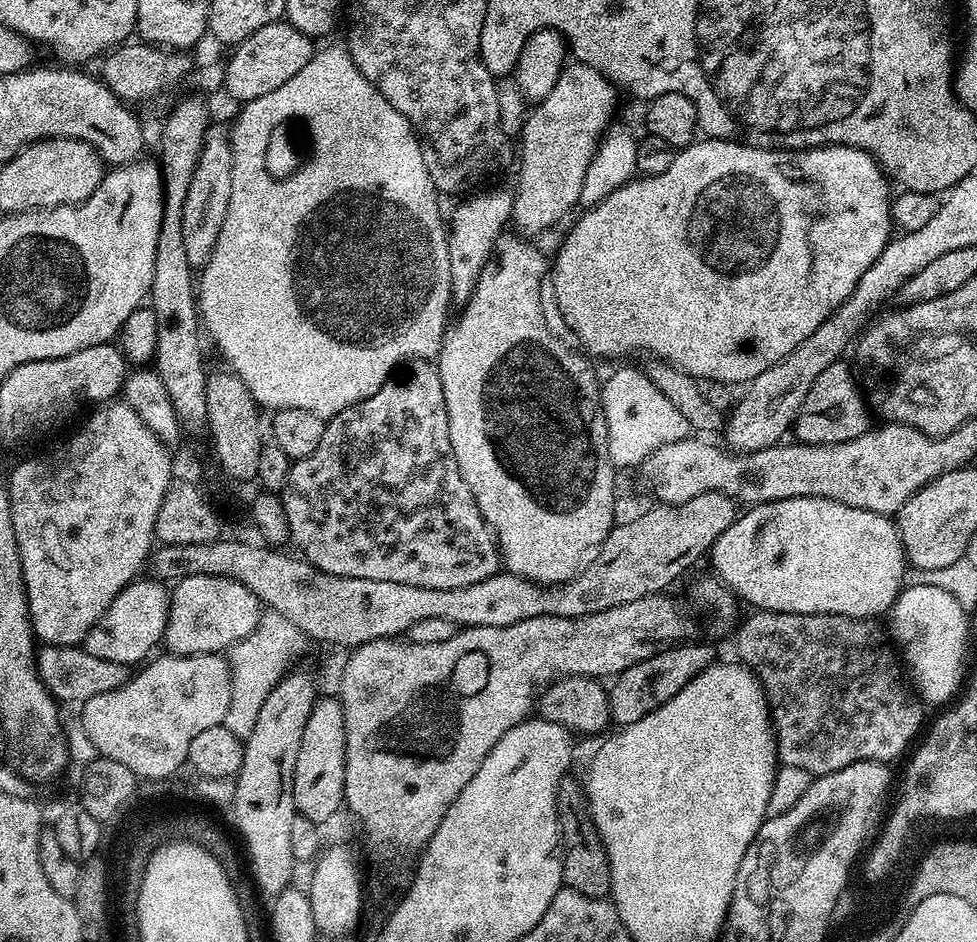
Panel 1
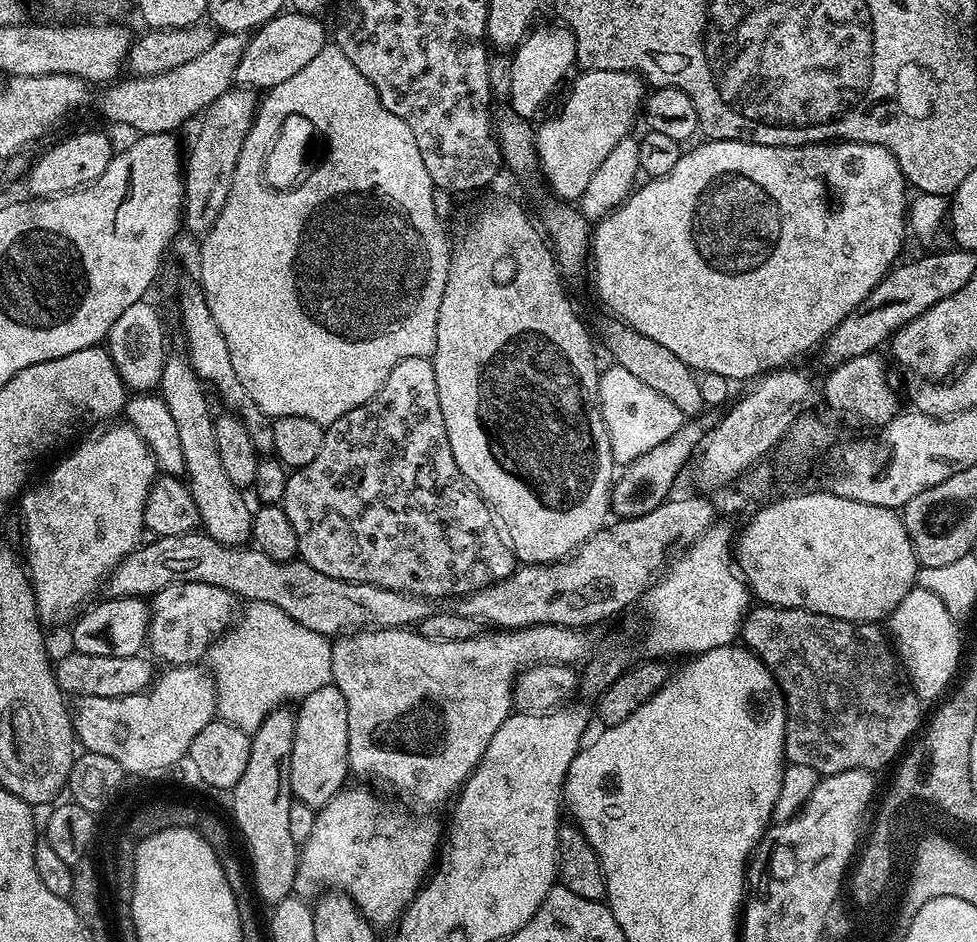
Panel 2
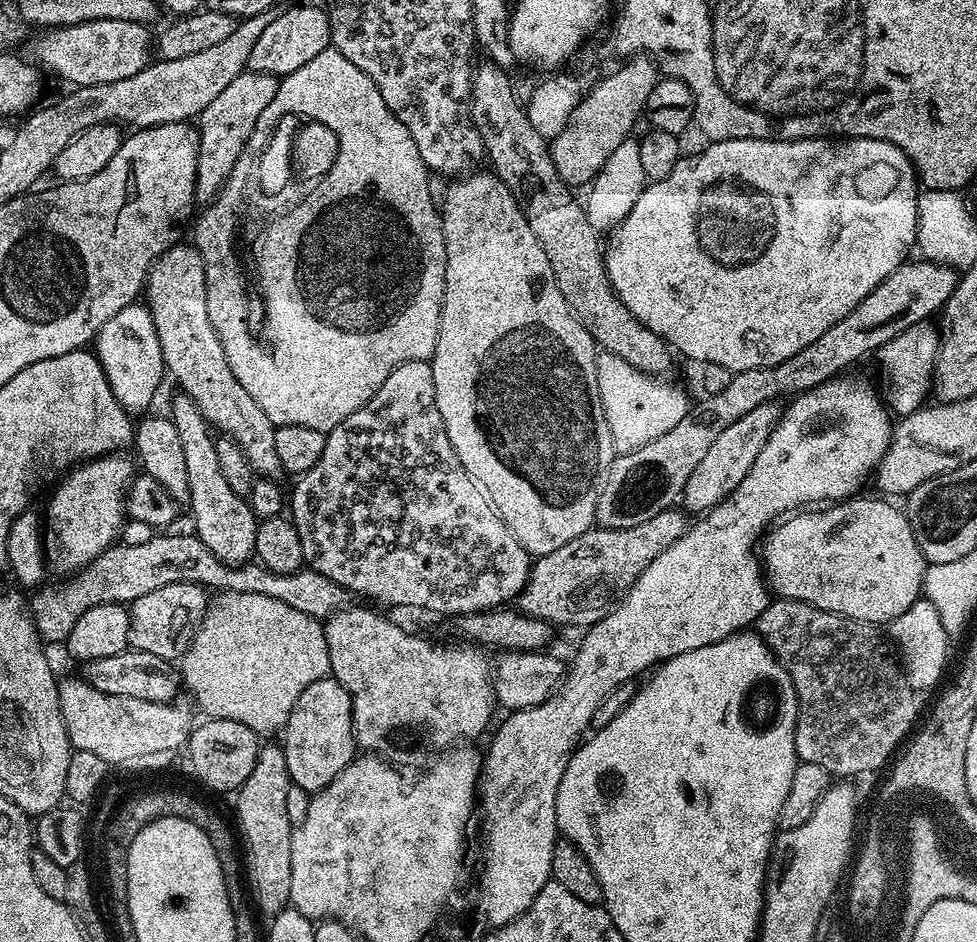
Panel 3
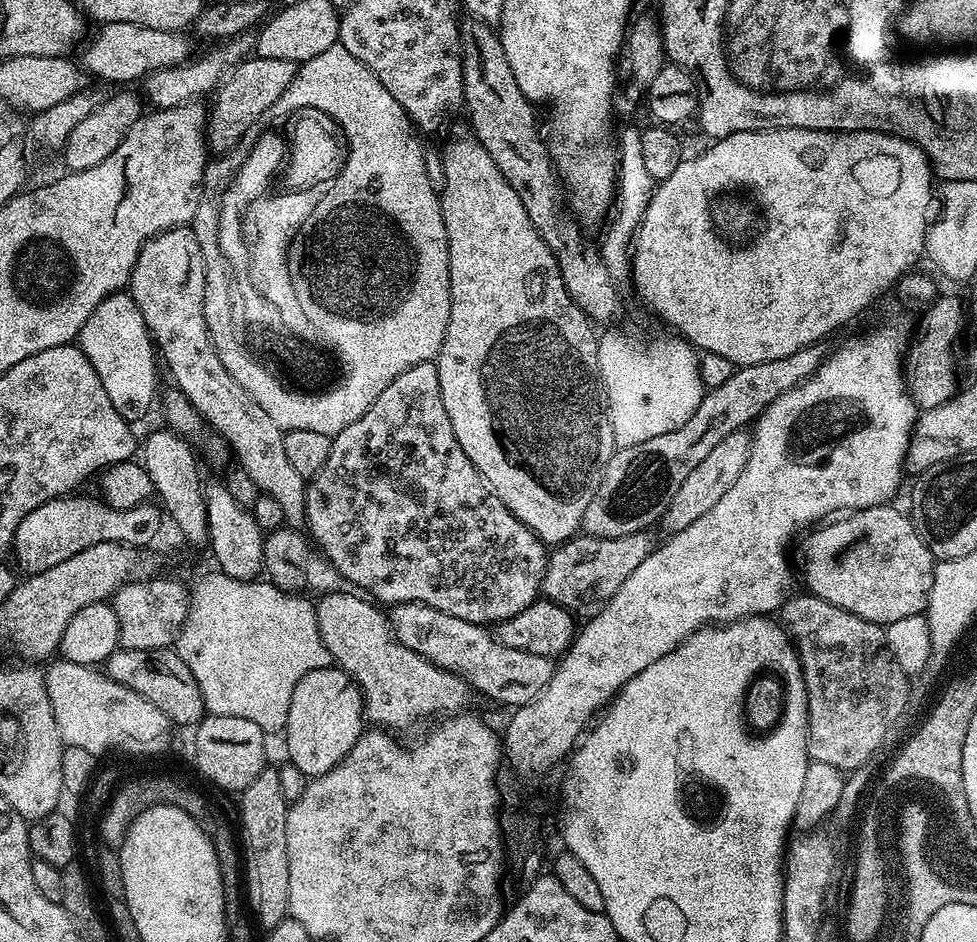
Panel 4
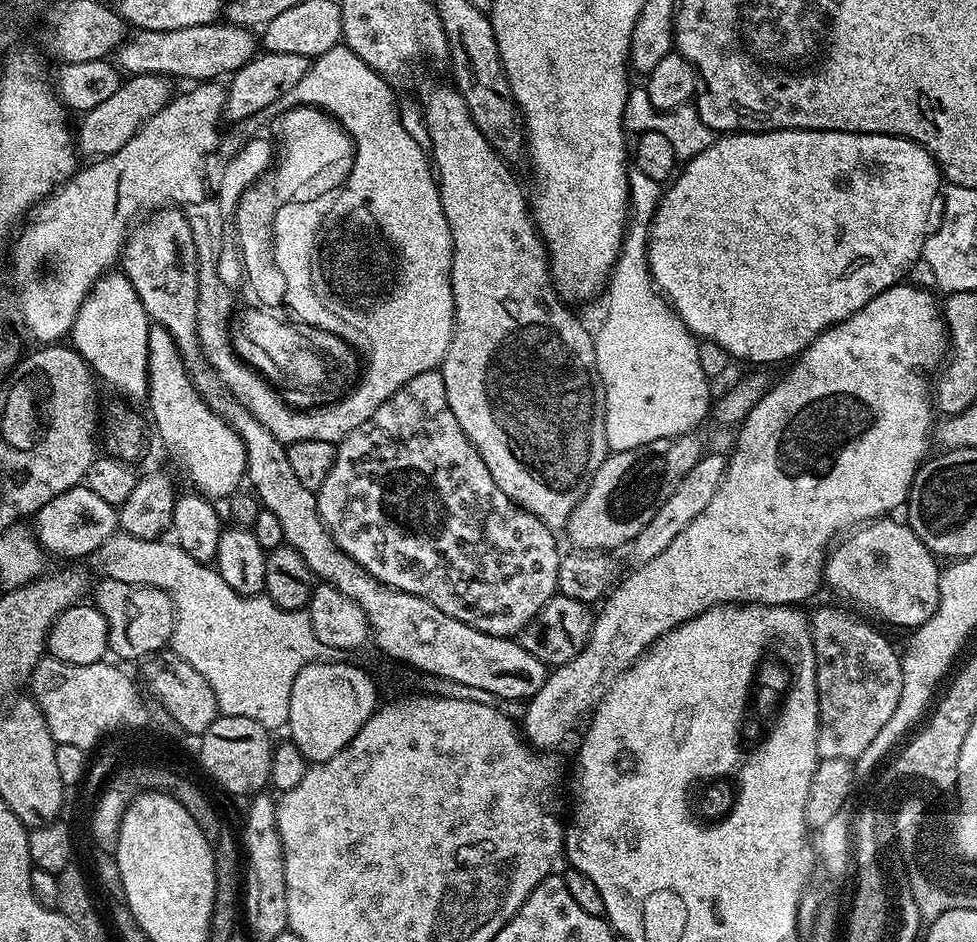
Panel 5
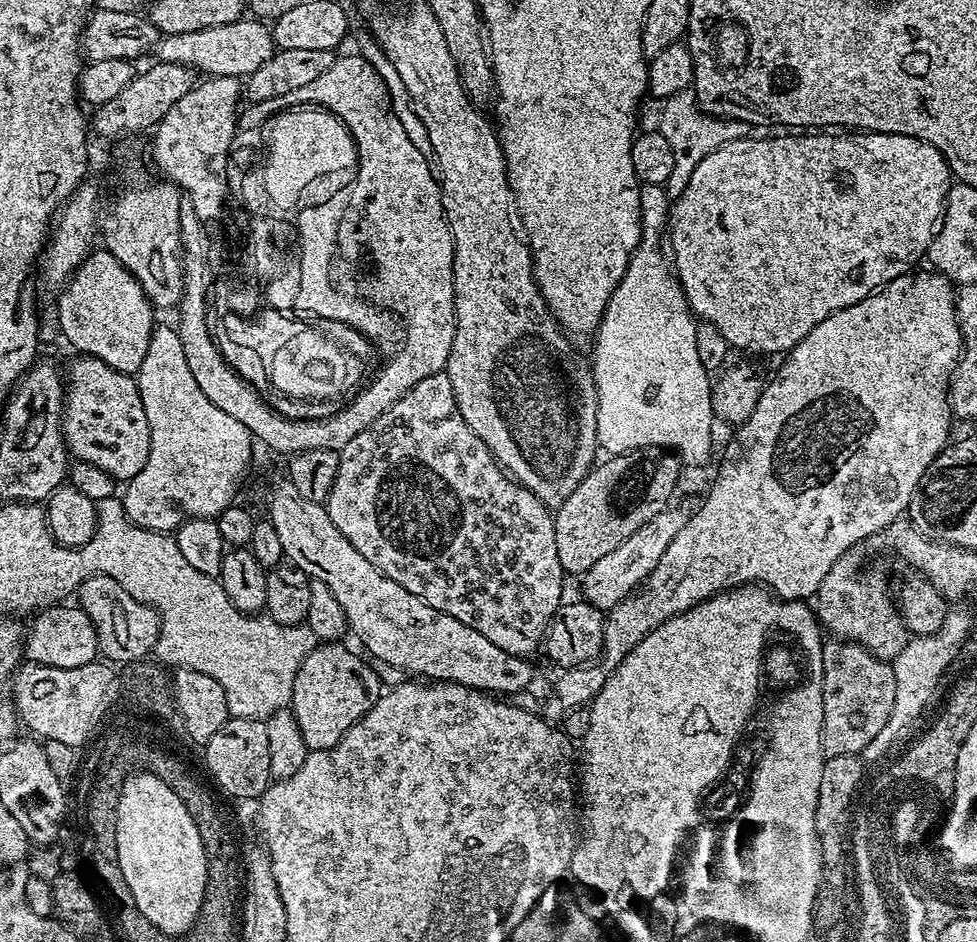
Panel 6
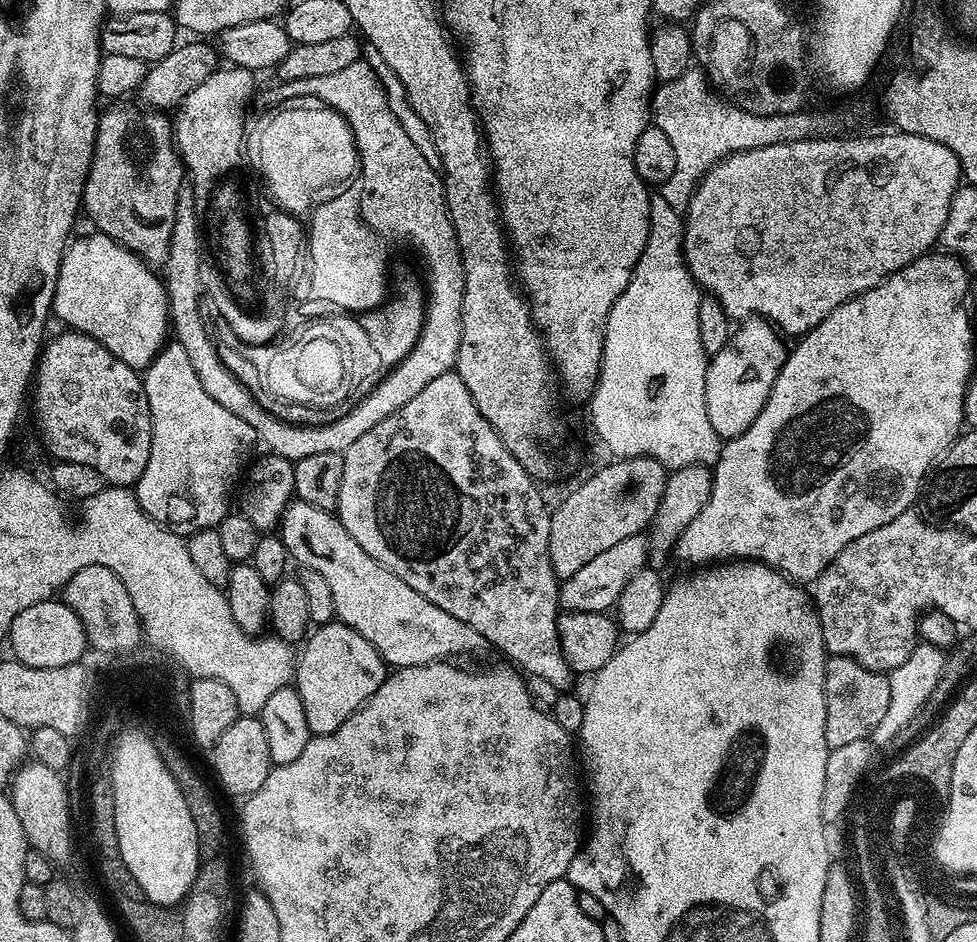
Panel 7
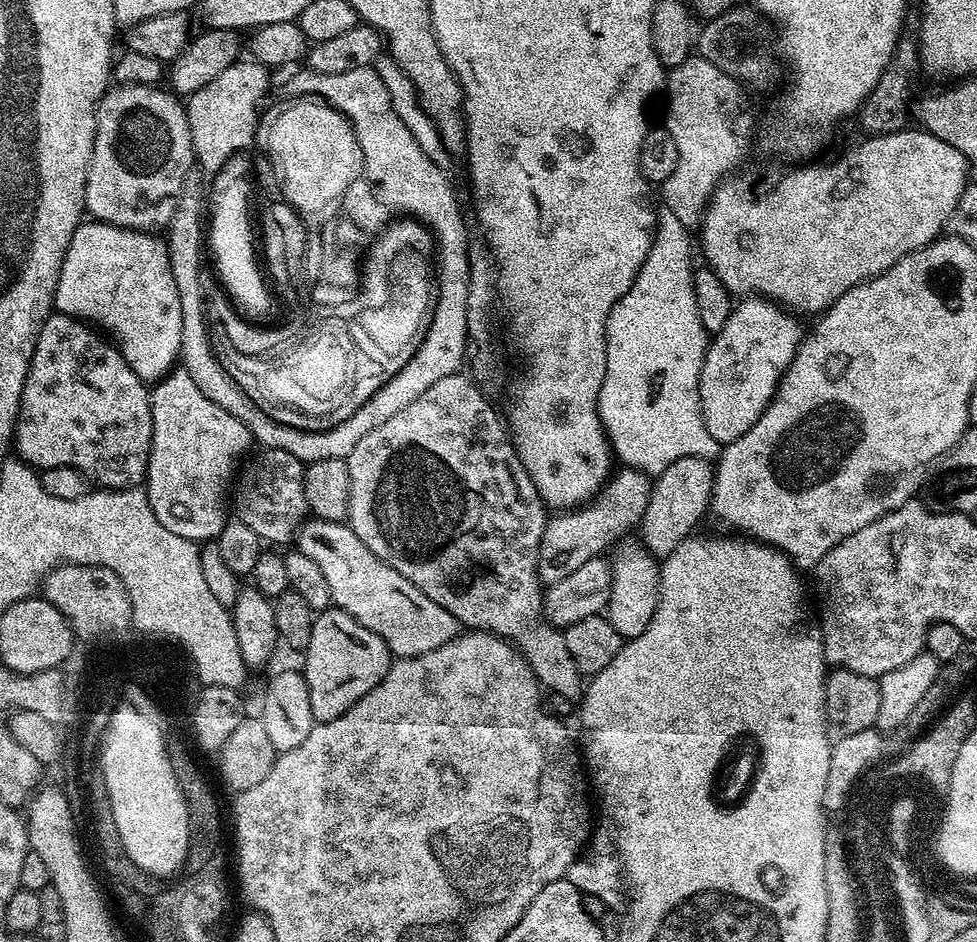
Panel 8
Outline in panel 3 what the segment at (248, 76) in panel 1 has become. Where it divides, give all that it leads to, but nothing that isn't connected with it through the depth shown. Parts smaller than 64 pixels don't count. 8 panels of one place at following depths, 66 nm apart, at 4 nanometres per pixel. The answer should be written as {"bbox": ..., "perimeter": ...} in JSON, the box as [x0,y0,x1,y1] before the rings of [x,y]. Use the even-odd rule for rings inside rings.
{"bbox":[247,4,332,78],"perimeter":[[[300,4],[297,8],[285,7],[278,14],[277,20],[262,30],[254,50],[250,50],[247,71],[283,78],[298,70],[298,66],[306,66],[310,58],[322,54],[322,50],[330,47],[331,43],[332,31],[328,13],[323,7],[315,8],[312,4]]]}

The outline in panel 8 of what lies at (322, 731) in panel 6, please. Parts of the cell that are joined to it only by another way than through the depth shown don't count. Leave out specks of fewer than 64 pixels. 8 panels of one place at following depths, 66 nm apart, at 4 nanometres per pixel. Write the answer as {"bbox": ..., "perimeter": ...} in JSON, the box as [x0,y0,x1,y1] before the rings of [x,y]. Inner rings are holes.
{"bbox":[302,606,394,722],"perimeter":[[[329,606],[323,612],[315,613],[314,630],[310,630],[310,646],[304,649],[302,671],[304,681],[310,690],[310,714],[317,722],[330,722],[350,710],[358,698],[370,694],[374,686],[394,663],[388,643],[374,630],[366,630],[350,614],[335,606]]]}

